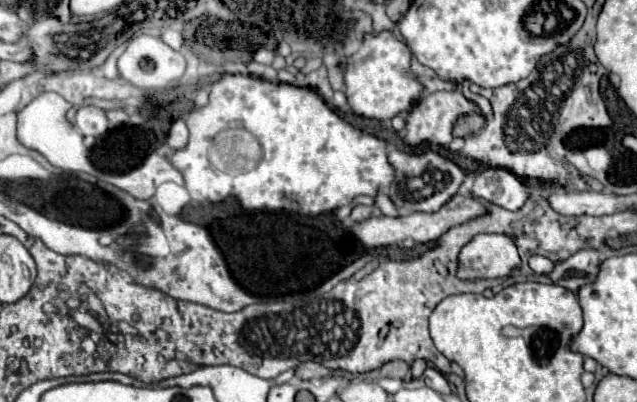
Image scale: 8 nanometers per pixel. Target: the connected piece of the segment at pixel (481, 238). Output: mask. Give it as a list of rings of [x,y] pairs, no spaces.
[[[479,233],[459,251],[457,277],[461,281],[499,279],[521,267],[521,257],[511,235]]]

